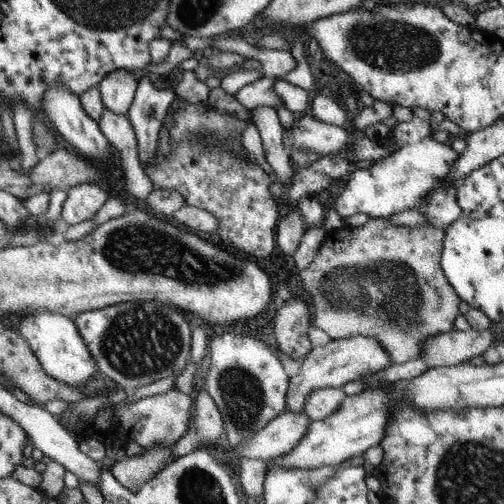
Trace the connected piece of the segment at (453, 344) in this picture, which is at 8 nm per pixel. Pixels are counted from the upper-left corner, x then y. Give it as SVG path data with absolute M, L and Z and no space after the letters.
M492 326L482 332L474 329L458 331L454 328L450 332L424 339L419 344L419 358L429 368L449 367L482 355L494 341Z

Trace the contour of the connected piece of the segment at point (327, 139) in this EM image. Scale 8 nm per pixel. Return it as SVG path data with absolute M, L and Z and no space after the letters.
M308 113L296 116L291 128L283 129L283 147L288 151L288 156L290 156L291 150L316 152L323 155L337 154L347 146L350 147L351 144L348 143L348 134L346 134L344 127L316 120Z

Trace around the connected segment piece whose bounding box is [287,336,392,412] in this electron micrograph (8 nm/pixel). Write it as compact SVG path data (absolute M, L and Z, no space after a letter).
M357 336L351 339L332 339L325 346L311 348L304 358L300 372L292 377L288 391L287 403L291 411L303 410L303 402L309 392L323 388L339 388L350 381L360 379L363 375L373 375L392 365L391 358L380 341L374 337Z

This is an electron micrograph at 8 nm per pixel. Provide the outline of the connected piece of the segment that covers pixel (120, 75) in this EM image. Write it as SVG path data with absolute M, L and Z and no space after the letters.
M124 69L107 75L98 86L105 108L117 115L127 115L138 90L139 76Z

